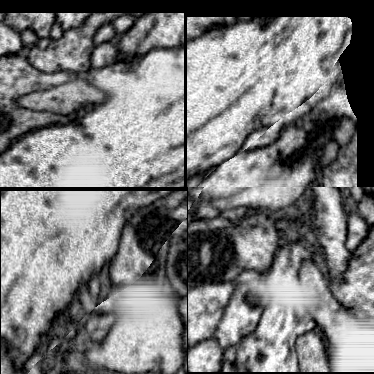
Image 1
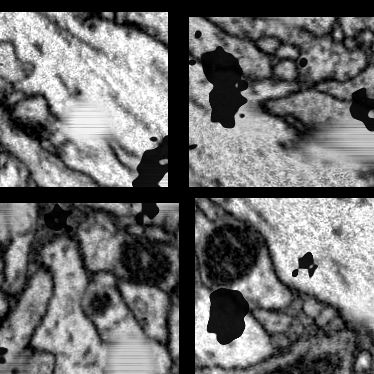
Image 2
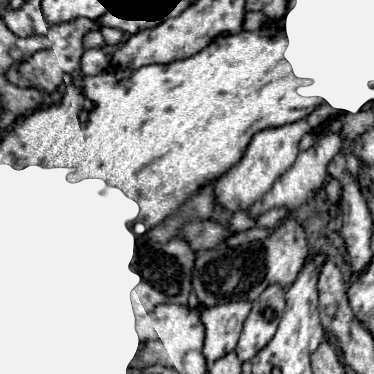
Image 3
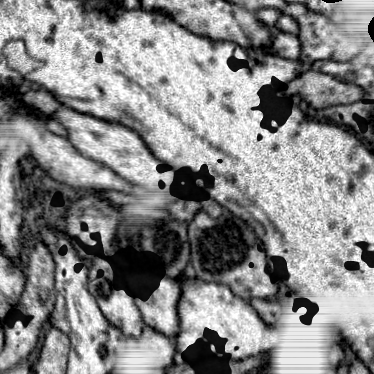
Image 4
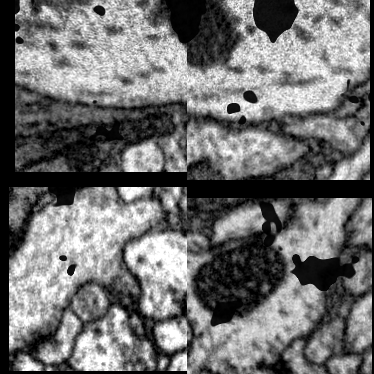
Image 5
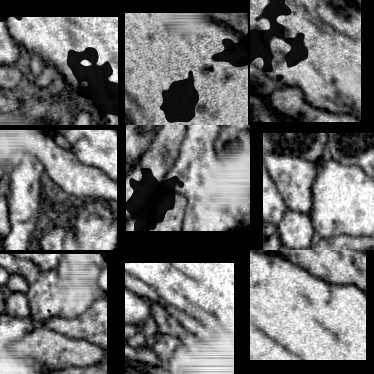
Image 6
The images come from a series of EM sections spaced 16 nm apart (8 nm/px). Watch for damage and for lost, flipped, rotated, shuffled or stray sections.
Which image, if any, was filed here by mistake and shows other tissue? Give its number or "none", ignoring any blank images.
5

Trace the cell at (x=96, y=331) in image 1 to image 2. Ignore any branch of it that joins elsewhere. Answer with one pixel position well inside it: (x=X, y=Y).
(x=277, y=323)

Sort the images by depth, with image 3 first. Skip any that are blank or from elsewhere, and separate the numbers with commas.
3, 4, 1, 6, 2

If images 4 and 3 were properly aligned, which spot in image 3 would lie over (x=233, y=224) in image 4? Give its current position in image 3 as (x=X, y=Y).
(x=143, y=246)

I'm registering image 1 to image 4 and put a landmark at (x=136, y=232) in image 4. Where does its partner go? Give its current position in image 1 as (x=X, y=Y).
(x=216, y=246)

